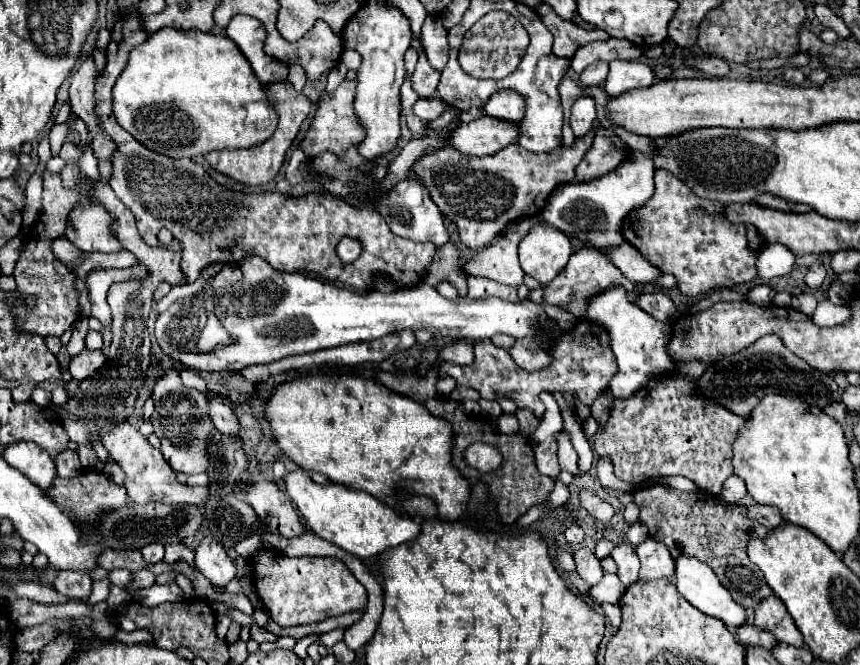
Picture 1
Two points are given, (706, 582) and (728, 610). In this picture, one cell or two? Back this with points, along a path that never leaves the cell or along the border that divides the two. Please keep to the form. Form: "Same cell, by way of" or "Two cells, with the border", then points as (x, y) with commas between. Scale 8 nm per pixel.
Same cell, by way of (714, 596)

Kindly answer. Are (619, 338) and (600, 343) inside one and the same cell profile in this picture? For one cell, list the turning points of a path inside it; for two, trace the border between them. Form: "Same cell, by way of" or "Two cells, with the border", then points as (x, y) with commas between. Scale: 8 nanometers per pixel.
Two cells, with the border (585, 319), (604, 326), (610, 335), (611, 349), (614, 352), (615, 361), (618, 363), (618, 373), (611, 379), (609, 389)

